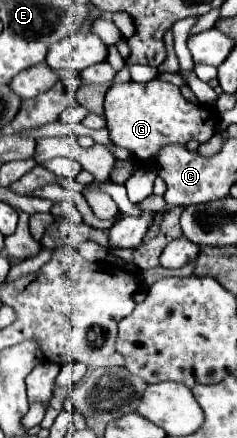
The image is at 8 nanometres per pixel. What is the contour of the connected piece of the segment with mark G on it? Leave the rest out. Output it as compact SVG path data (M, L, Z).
M159 78L147 84L113 84L105 96L105 120L111 142L131 150L137 160L149 166L155 164L161 144L187 144L193 138L197 138L197 142L207 142L217 128L215 110L185 100L175 84Z

